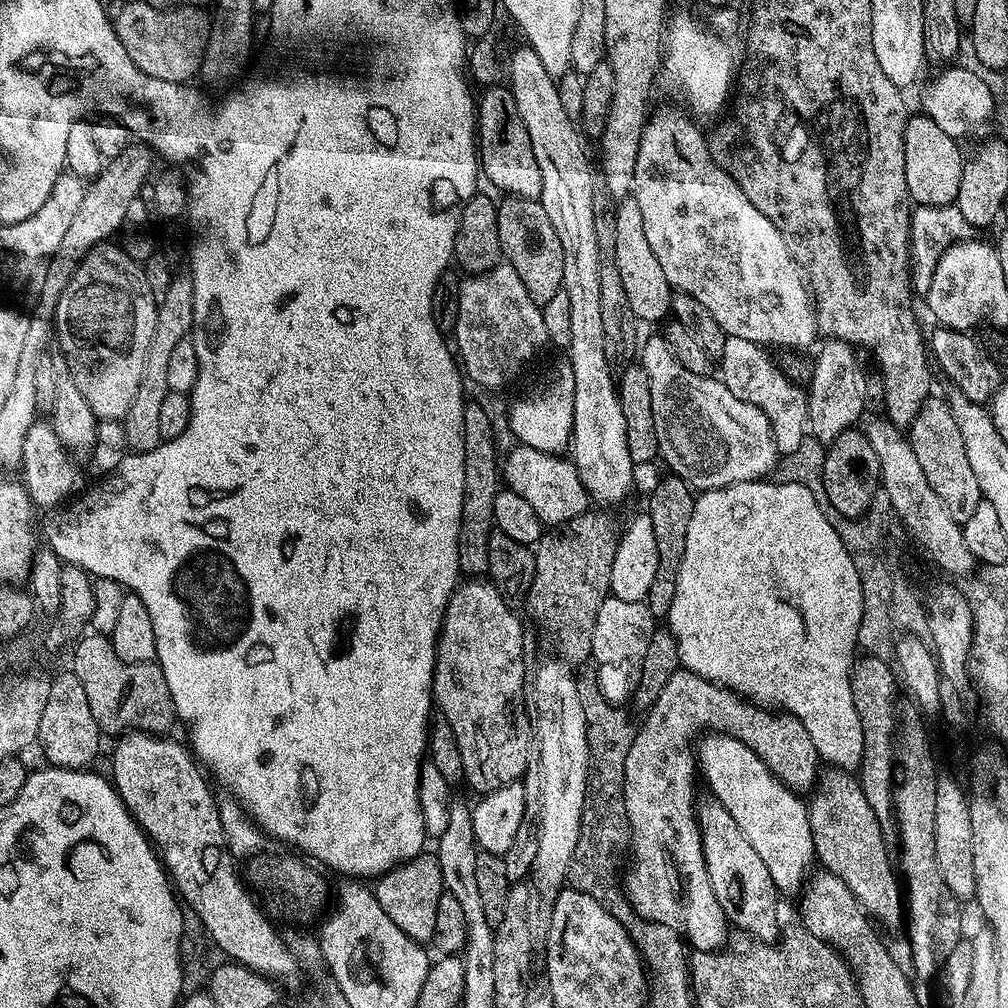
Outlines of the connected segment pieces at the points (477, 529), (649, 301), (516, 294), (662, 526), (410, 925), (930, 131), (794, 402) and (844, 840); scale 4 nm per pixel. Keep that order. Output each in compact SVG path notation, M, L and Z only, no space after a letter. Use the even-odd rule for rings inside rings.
M472 402L465 403L464 406L464 501L462 502L462 514L460 515L460 529L458 530L458 566L461 573L468 578L484 578L487 577L488 567L490 566L490 538L494 531L492 519L494 518L494 498L497 492L502 488L501 469L498 467L498 458L496 462L496 440L492 437L492 420L488 417L488 412L480 404L472 404Z
M627 195L615 205L616 221L614 222L614 262L618 262L618 275L626 290L626 299L630 310L634 310L637 321L652 324L655 320L663 321L671 313L671 300L674 290L666 282L666 274L658 262L650 242L646 242L646 230L642 223L642 209L632 195Z
M507 262L497 264L488 272L472 274L461 279L458 314L454 325L454 352L463 375L467 379L469 376L480 388L506 387L539 354L540 347L549 343L542 316L541 305L536 304L530 294L526 294L526 286L522 286L518 270L514 270Z
M665 474L652 488L648 496L648 508L646 514L654 526L654 539L658 546L658 570L654 573L654 582L648 591L647 606L650 614L657 618L667 617L670 610L670 602L674 602L674 590L678 570L682 562L682 554L686 546L686 526L690 524L693 489L680 476Z
M421 854L404 864L396 865L379 877L374 884L378 906L386 910L390 922L394 922L394 926L398 926L402 934L417 942L431 941L435 937L434 922L438 920L438 902L446 890L438 856L428 855Z
M909 115L904 131L906 190L913 205L946 206L955 204L958 186L962 186L965 153L960 153L957 137L944 133L929 116Z
M726 336L718 357L718 376L730 394L734 394L734 398L742 398L742 402L750 402L750 406L762 410L772 427L777 453L787 454L797 450L808 428L808 397L805 389L797 381L791 380L780 369L779 363L775 359L771 360L764 352L761 345L746 342L746 338Z
M825 767L816 777L811 796L812 801L809 799L806 805L819 867L842 878L850 894L854 894L860 907L877 925L896 928L900 924L901 927L906 912L902 884L893 865L892 868L888 865L885 833L870 802L866 802L866 794L859 779L843 768Z

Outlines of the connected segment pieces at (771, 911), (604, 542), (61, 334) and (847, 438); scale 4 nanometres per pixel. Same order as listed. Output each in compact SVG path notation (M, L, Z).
M708 798L698 808L700 837L704 847L706 874L718 906L722 906L725 918L733 929L741 928L753 940L772 942L781 935L780 920L776 917L776 899L778 893L770 878L770 870L758 858L754 846L746 842L746 834L738 830L738 822L715 798Z
M584 511L555 530L545 531L534 545L536 573L526 593L528 616L544 631L545 638L557 652L553 653L569 666L579 666L591 657L594 618L598 618L598 606L602 606L602 602L610 595L610 570L614 566L622 524L608 512L611 511Z
M105 242L91 248L82 258L78 270L70 278L62 298L58 298L54 317L54 340L64 361L70 366L70 374L82 398L90 402L90 410L97 421L123 421L130 402L142 382L142 366L146 366L146 354L150 350L150 338L154 338L156 303L151 296L143 267L131 260L123 247L116 242Z
M850 427L827 445L824 464L821 467L819 483L824 488L823 499L828 499L827 507L845 521L855 521L872 504L881 483L879 458L874 454L870 442L863 431Z

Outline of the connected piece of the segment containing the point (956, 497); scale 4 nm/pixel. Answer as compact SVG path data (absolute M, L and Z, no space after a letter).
M929 398L918 410L918 414L906 437L912 444L913 452L917 455L918 463L926 474L926 479L935 494L941 499L946 513L950 514L958 525L963 526L974 514L982 499L978 478L974 478L974 470L970 470L970 458L966 458L966 446L962 446L962 434L958 431L958 422L954 422L954 414L950 410L947 399Z

